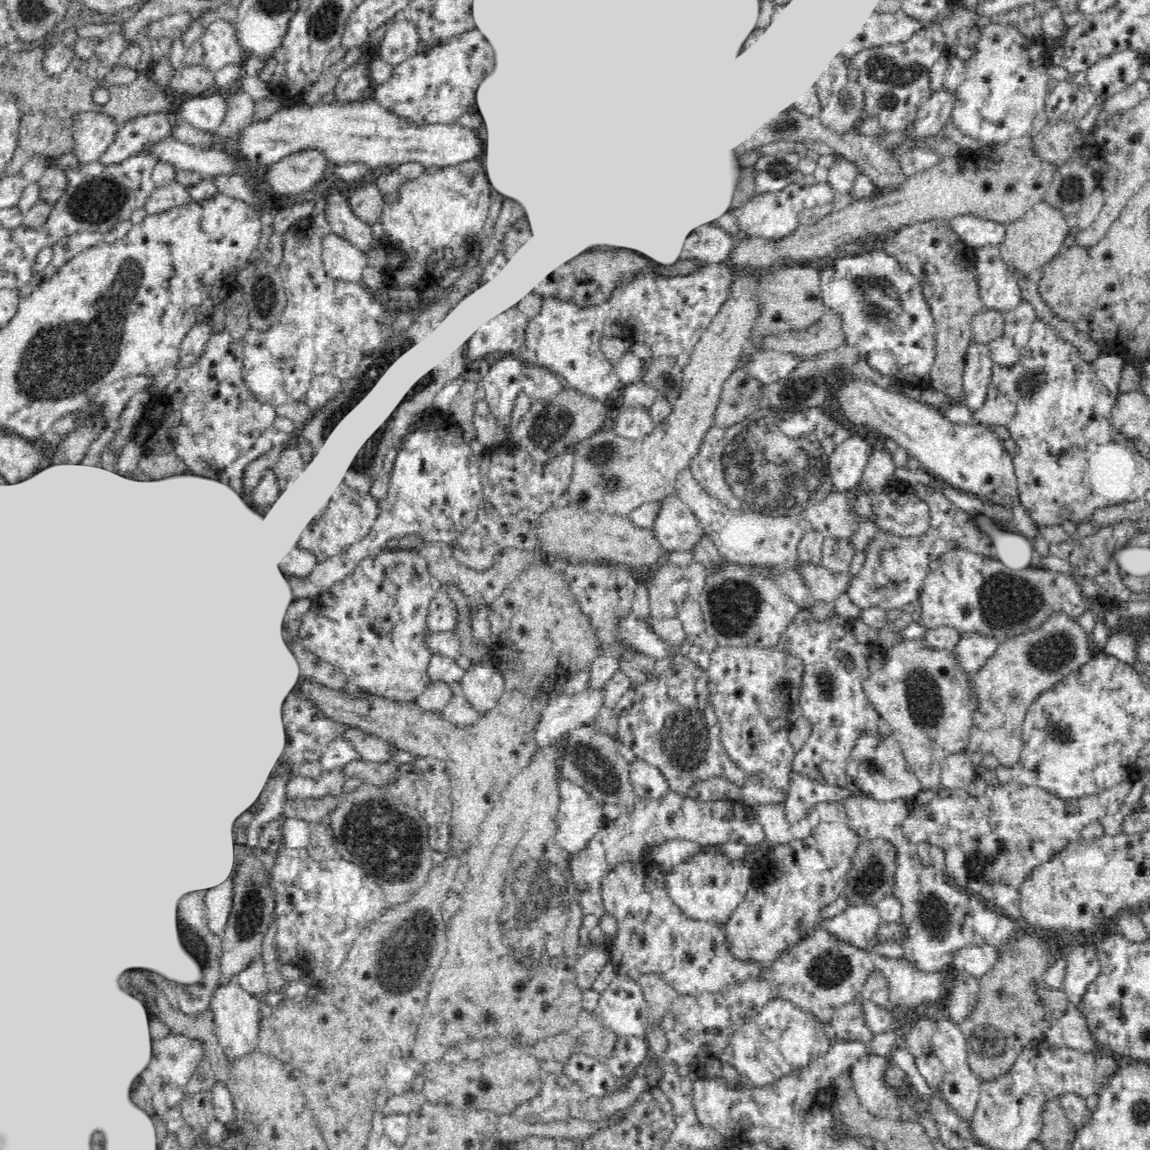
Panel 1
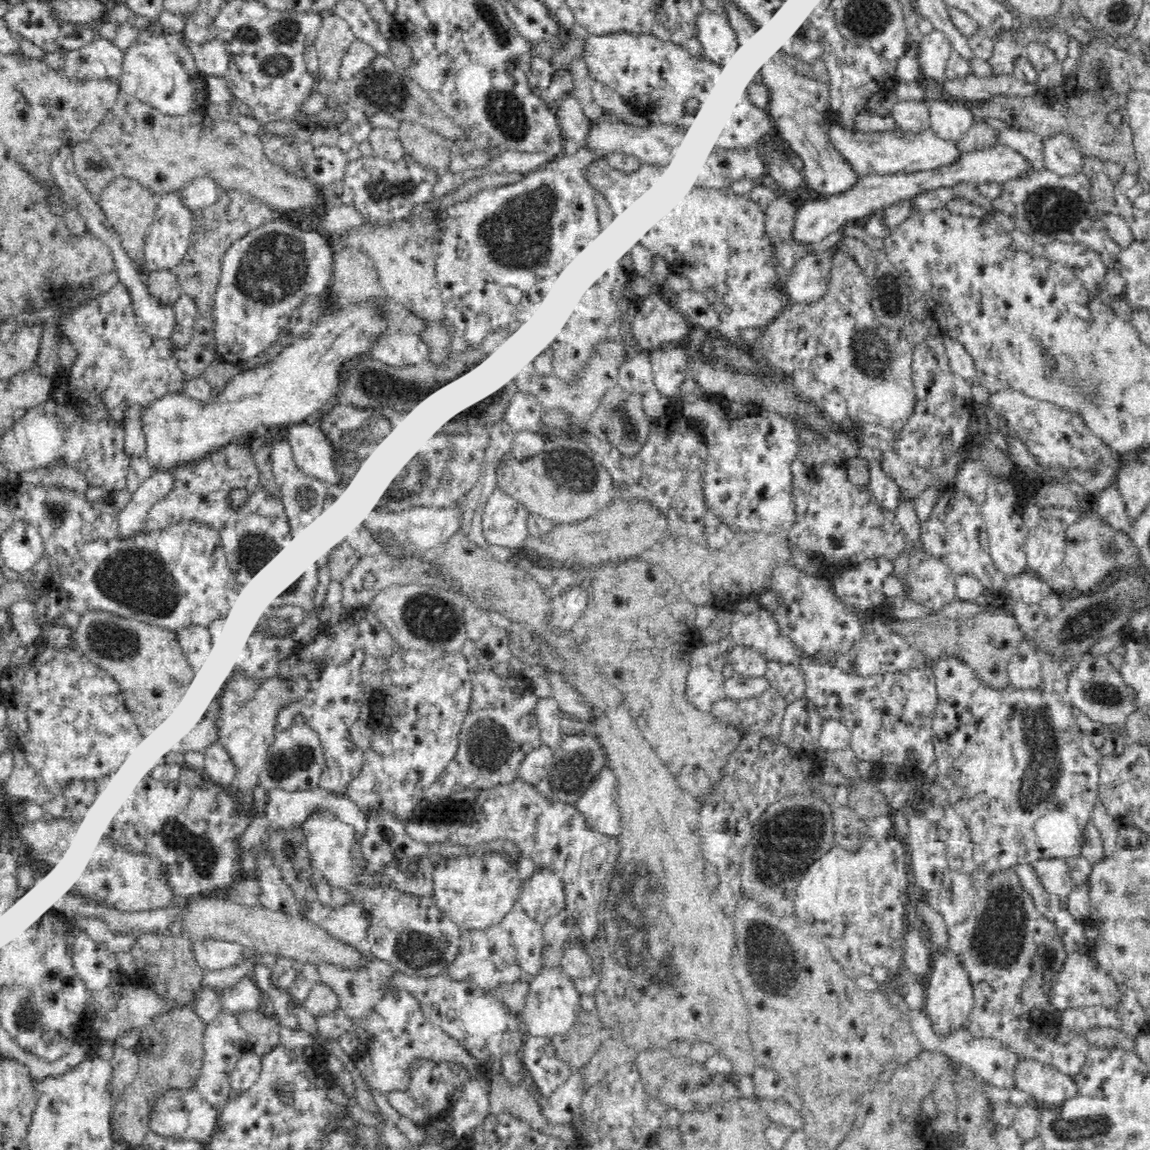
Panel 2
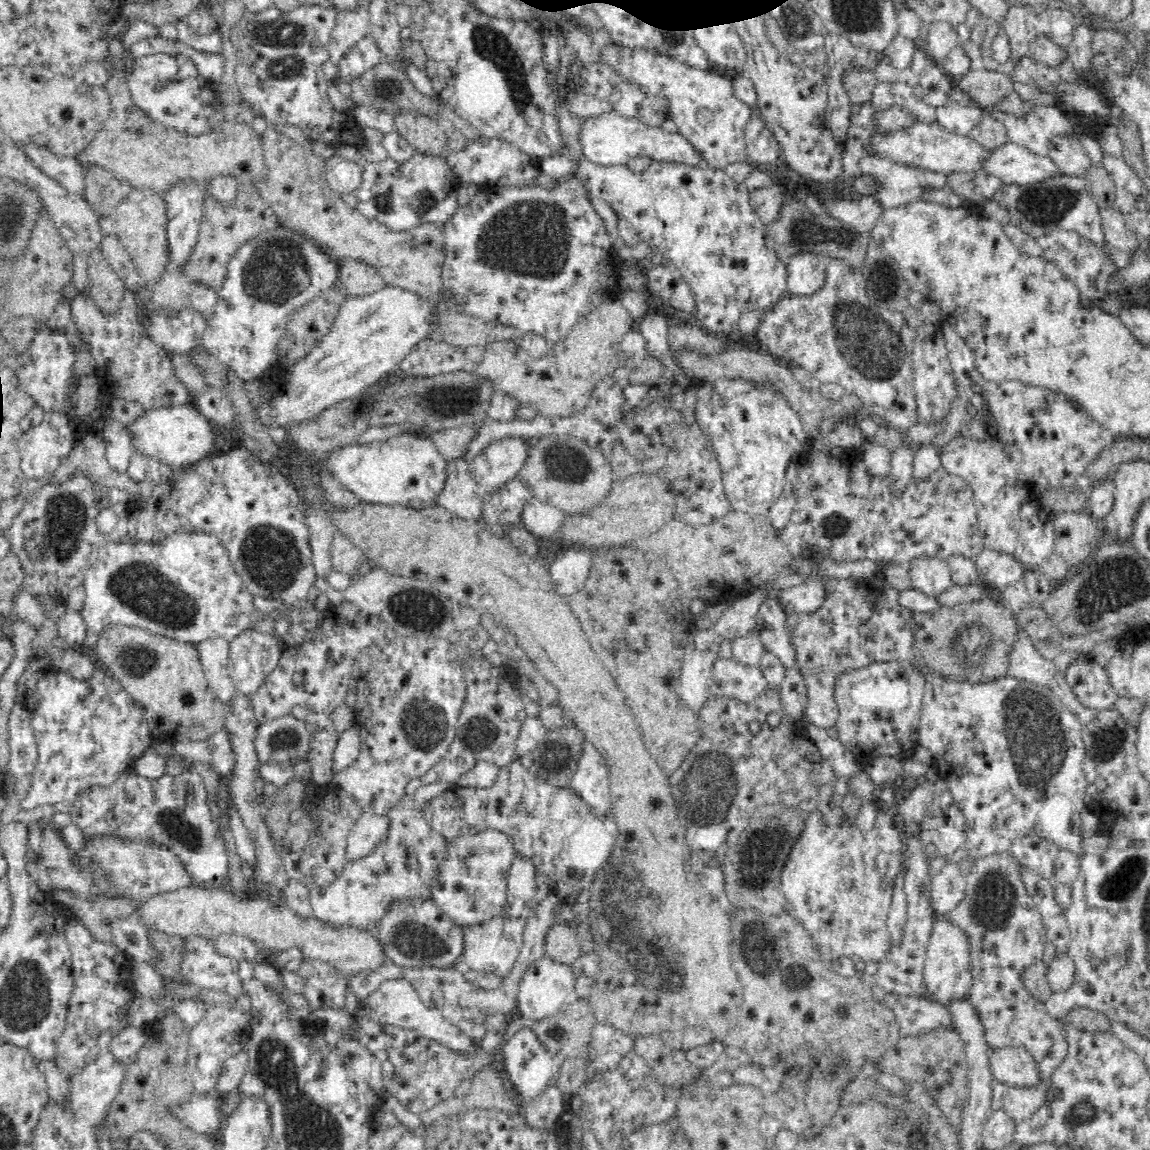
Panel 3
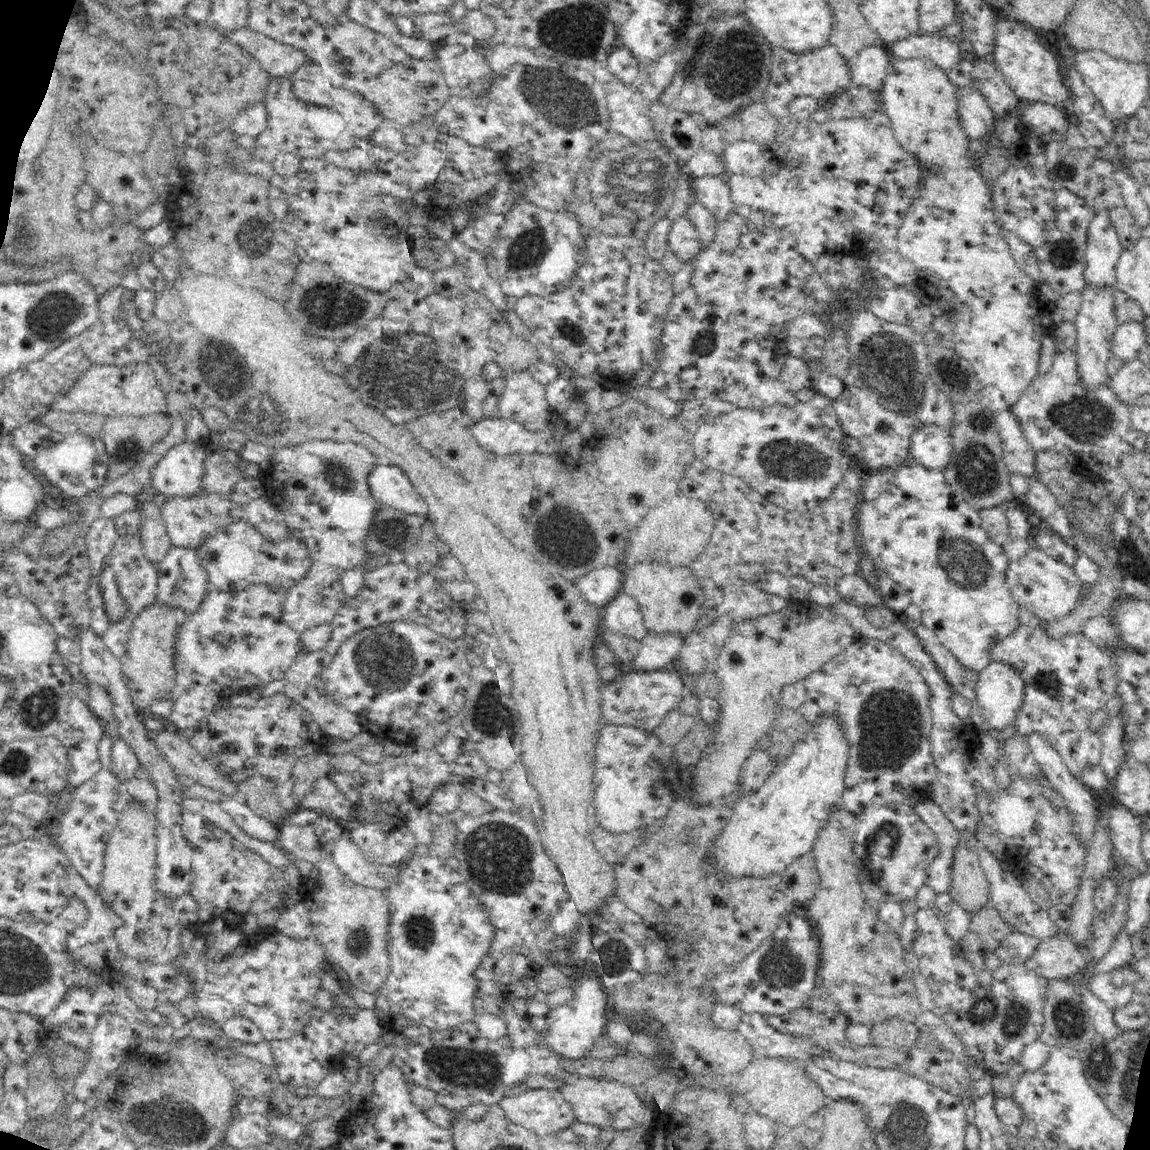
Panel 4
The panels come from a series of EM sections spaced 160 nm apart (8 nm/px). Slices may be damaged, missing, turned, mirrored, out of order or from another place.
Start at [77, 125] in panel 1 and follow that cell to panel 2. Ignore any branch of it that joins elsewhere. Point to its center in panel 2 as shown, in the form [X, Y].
[1063, 156]

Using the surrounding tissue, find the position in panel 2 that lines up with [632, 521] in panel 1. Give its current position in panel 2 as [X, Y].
[534, 528]

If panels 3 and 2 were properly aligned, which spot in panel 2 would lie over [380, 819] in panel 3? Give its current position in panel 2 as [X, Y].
[393, 830]

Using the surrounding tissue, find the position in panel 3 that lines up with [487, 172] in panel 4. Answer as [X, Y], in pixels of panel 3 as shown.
[944, 783]

